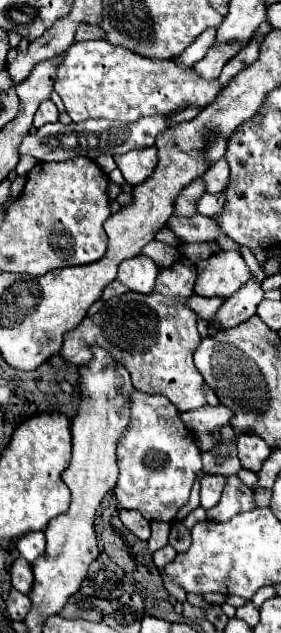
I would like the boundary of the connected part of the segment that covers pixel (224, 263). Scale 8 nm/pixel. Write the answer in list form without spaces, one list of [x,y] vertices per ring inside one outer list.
[[[219,251],[199,263],[195,293],[203,297],[231,297],[251,279],[251,271],[237,251]]]

